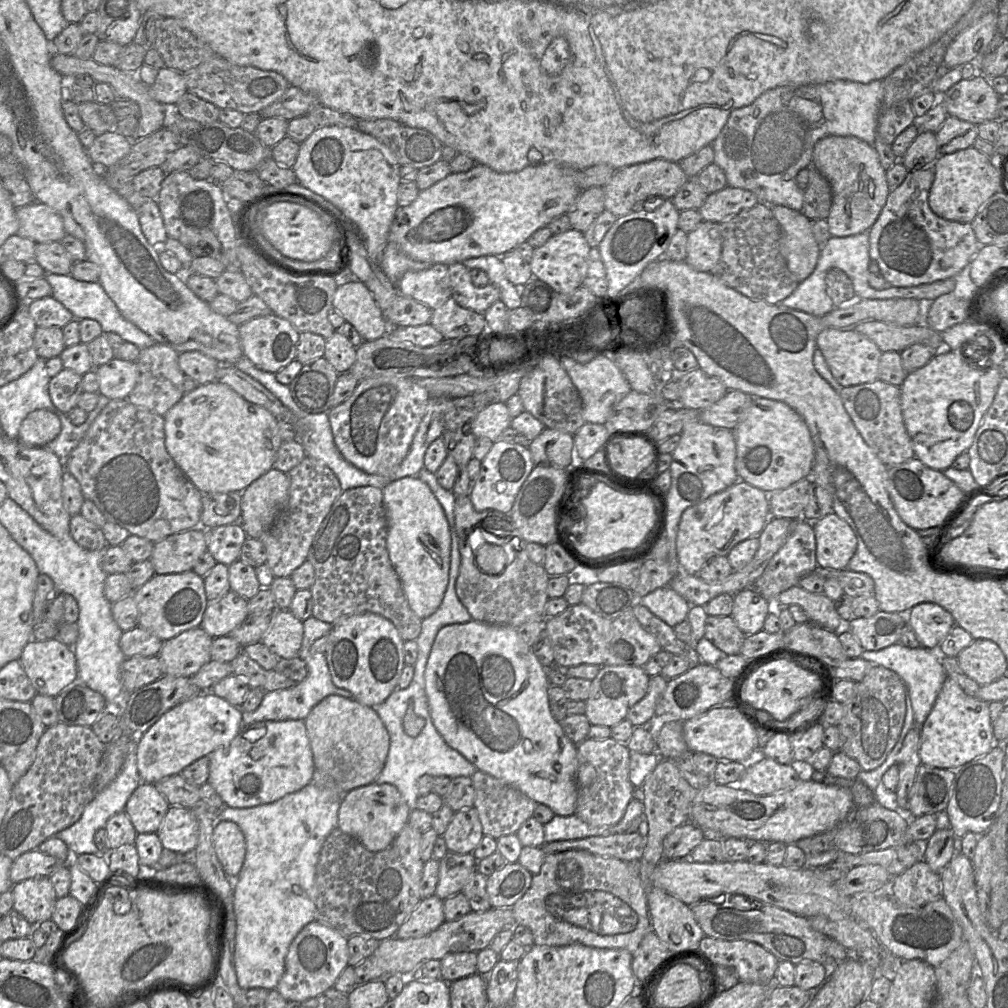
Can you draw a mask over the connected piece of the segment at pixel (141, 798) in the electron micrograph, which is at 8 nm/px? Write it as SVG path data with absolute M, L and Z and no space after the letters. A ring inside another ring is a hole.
M140 783L124 811L137 833L156 833L169 807L169 802L154 784Z

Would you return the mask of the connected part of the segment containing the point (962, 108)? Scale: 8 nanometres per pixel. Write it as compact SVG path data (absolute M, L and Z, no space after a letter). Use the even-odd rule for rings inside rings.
M976 74L970 79L962 79L943 95L939 95L949 116L975 125L999 120L1000 98L990 80L983 74Z

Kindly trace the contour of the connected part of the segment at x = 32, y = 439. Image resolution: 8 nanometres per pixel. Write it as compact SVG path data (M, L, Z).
M37 409L23 419L17 440L27 447L43 447L61 431L59 417L47 409Z

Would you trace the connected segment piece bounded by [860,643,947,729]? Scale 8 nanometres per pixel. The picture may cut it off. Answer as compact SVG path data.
M895 643L878 651L864 650L860 657L872 662L874 665L886 667L899 675L905 683L911 699L914 726L920 729L931 712L947 678L947 674L940 661L940 655L936 651L924 647L909 648Z

